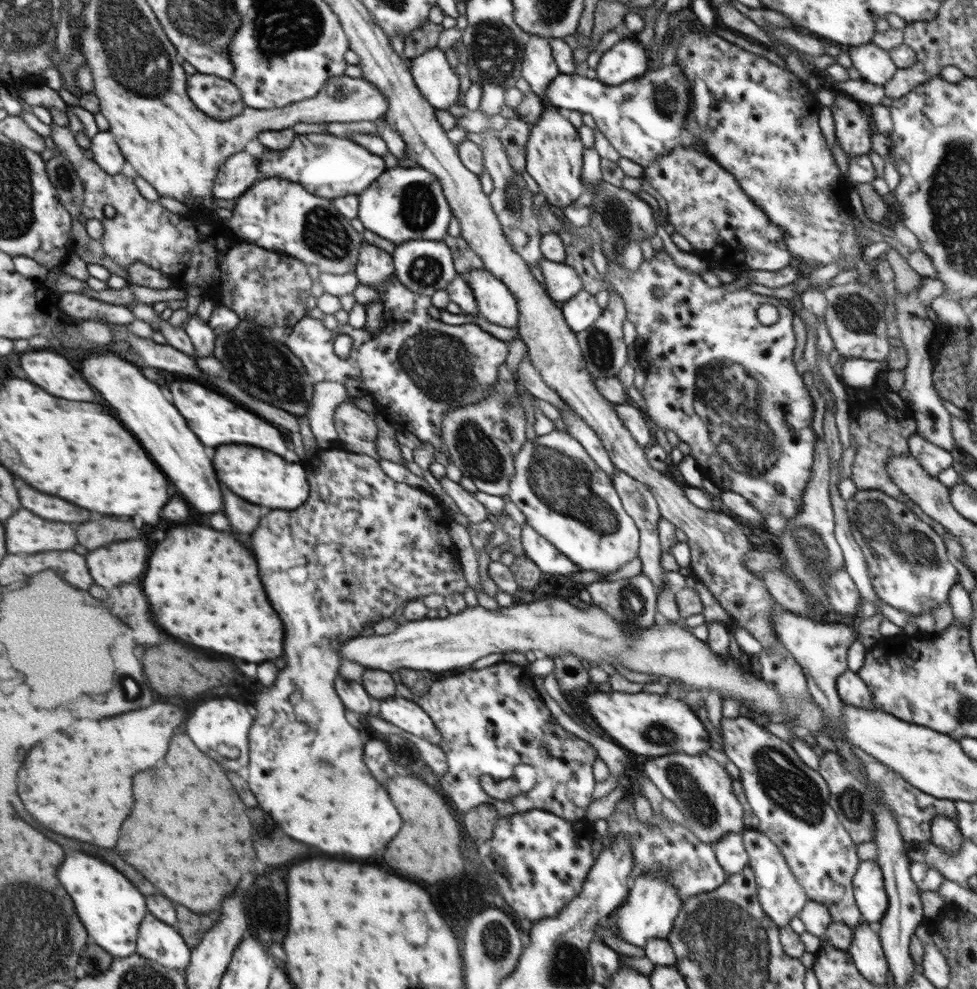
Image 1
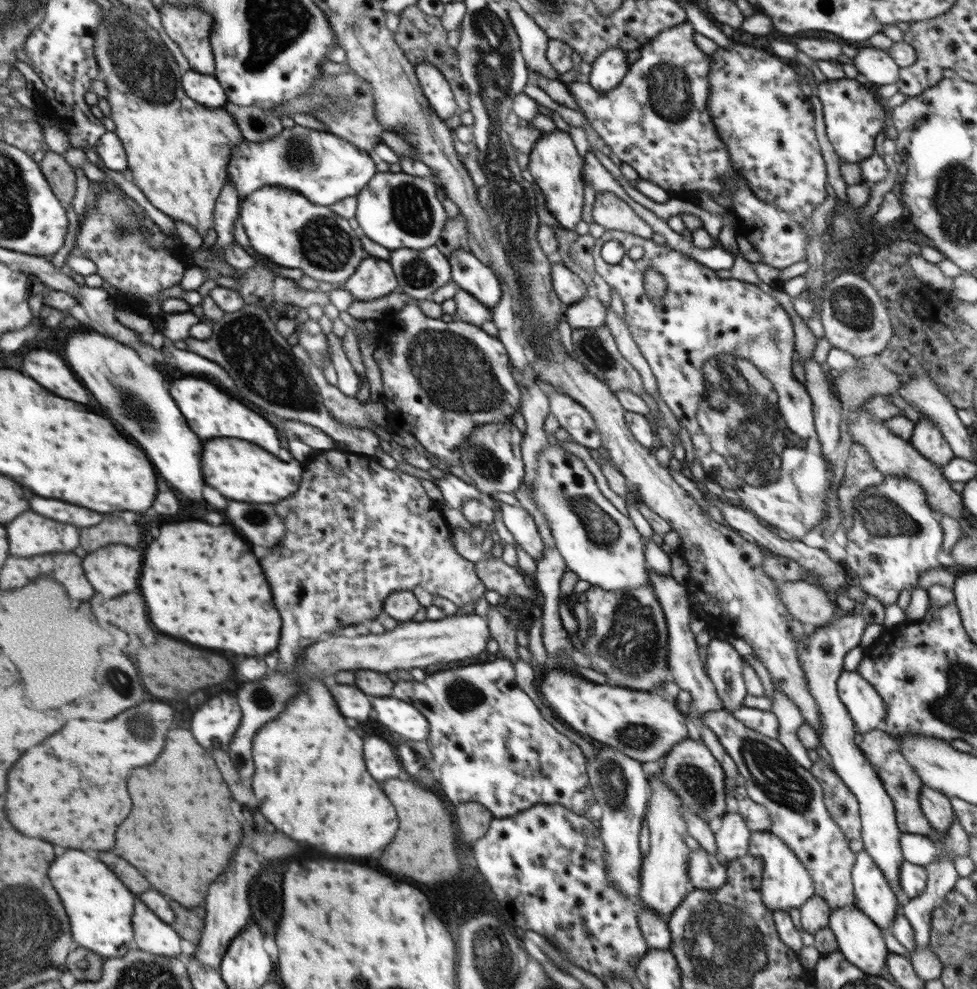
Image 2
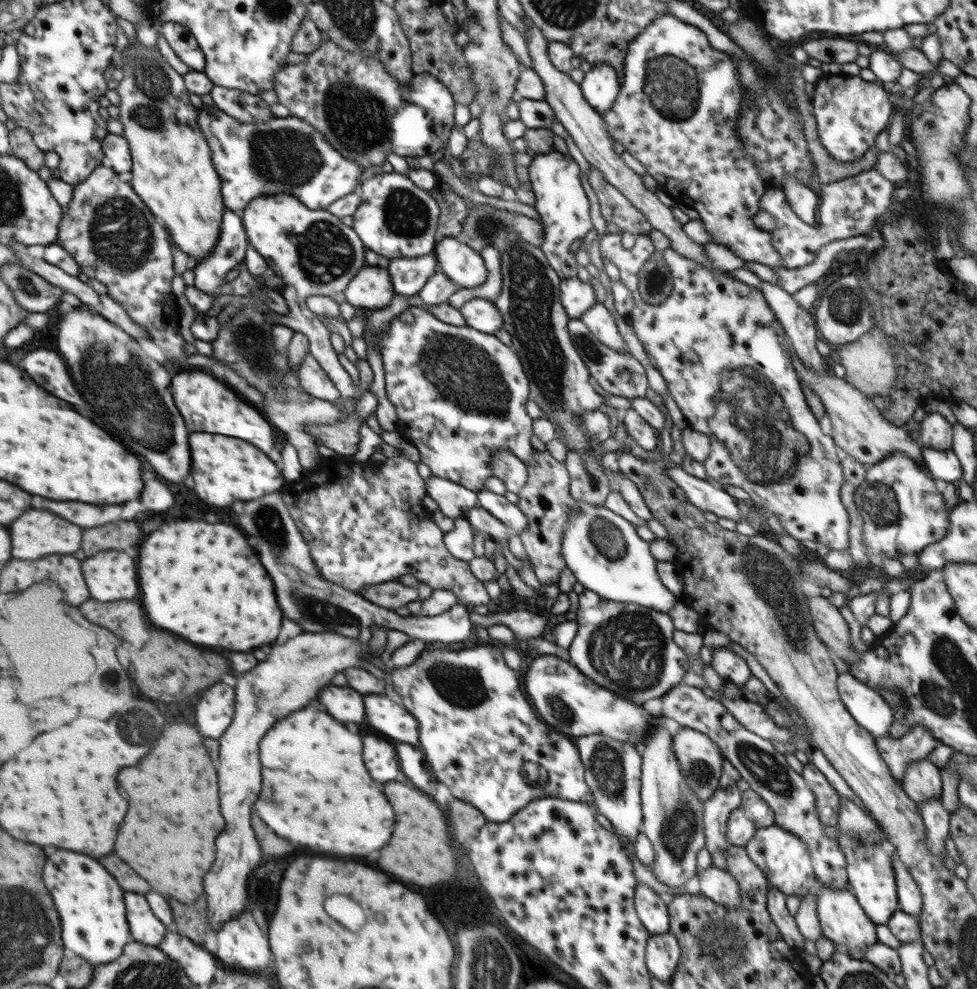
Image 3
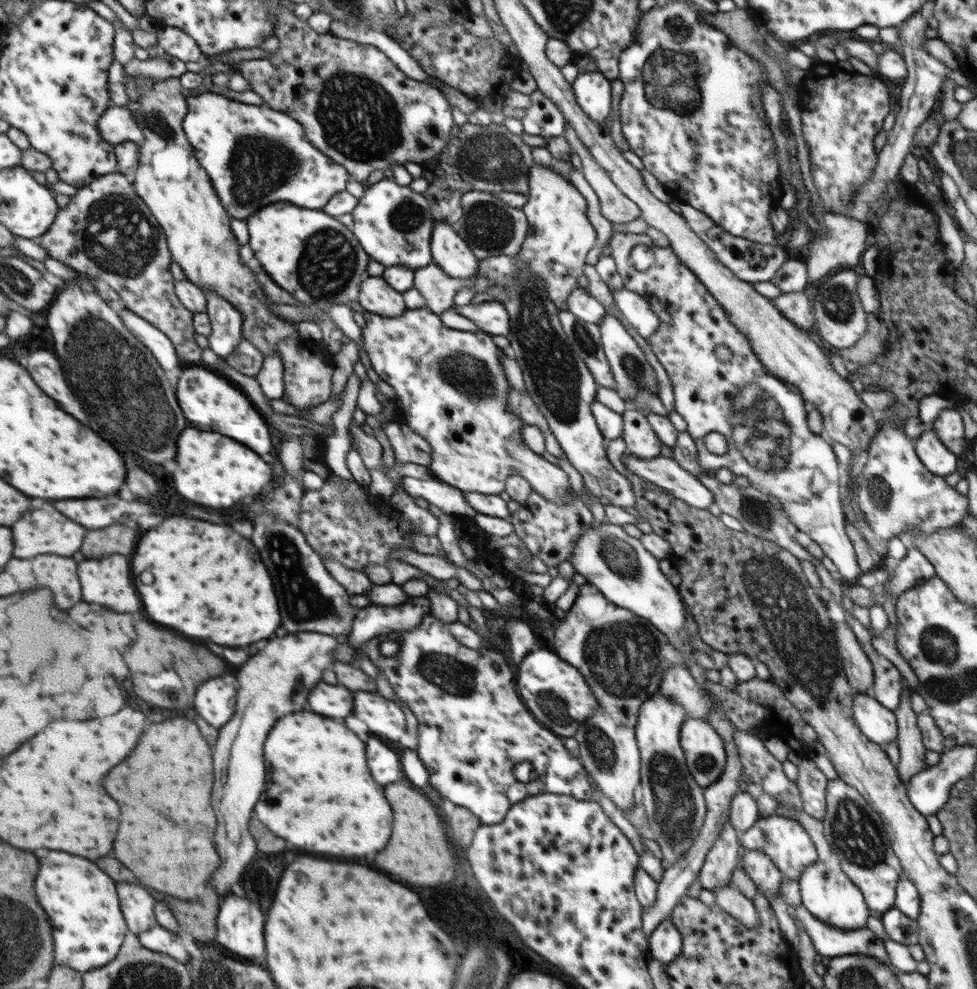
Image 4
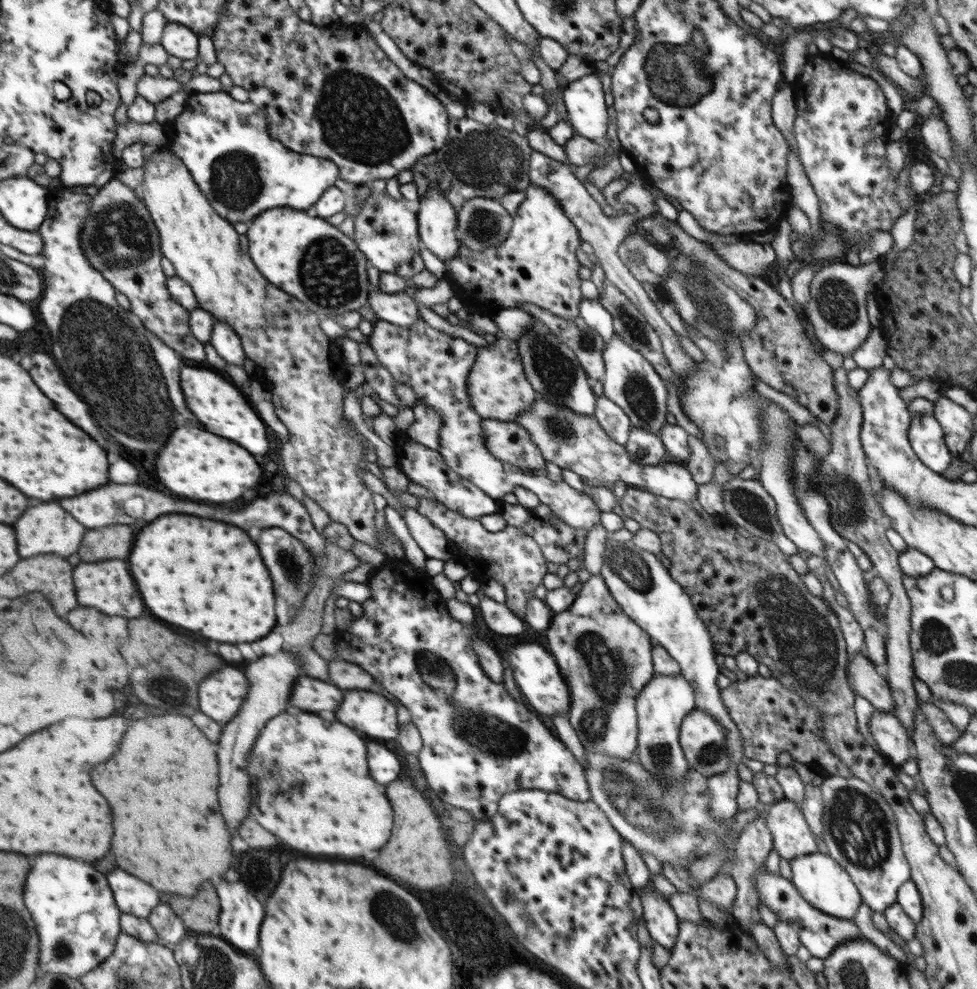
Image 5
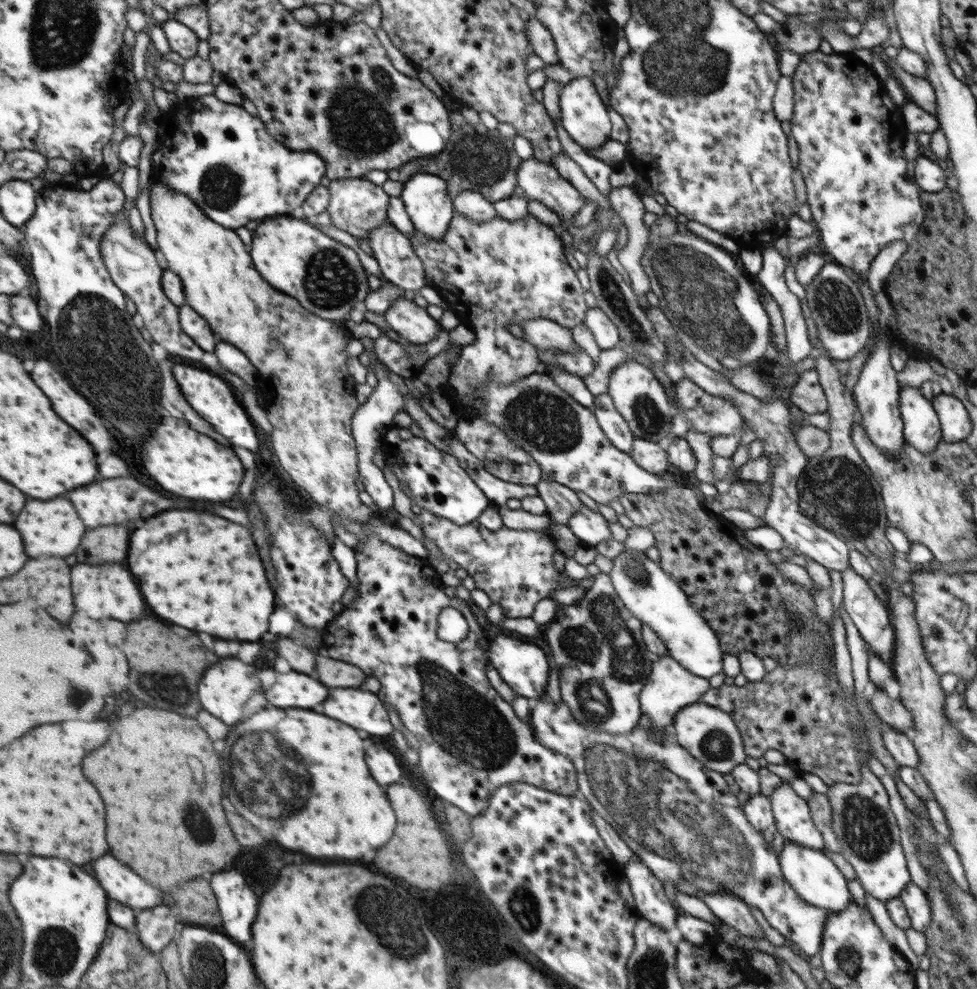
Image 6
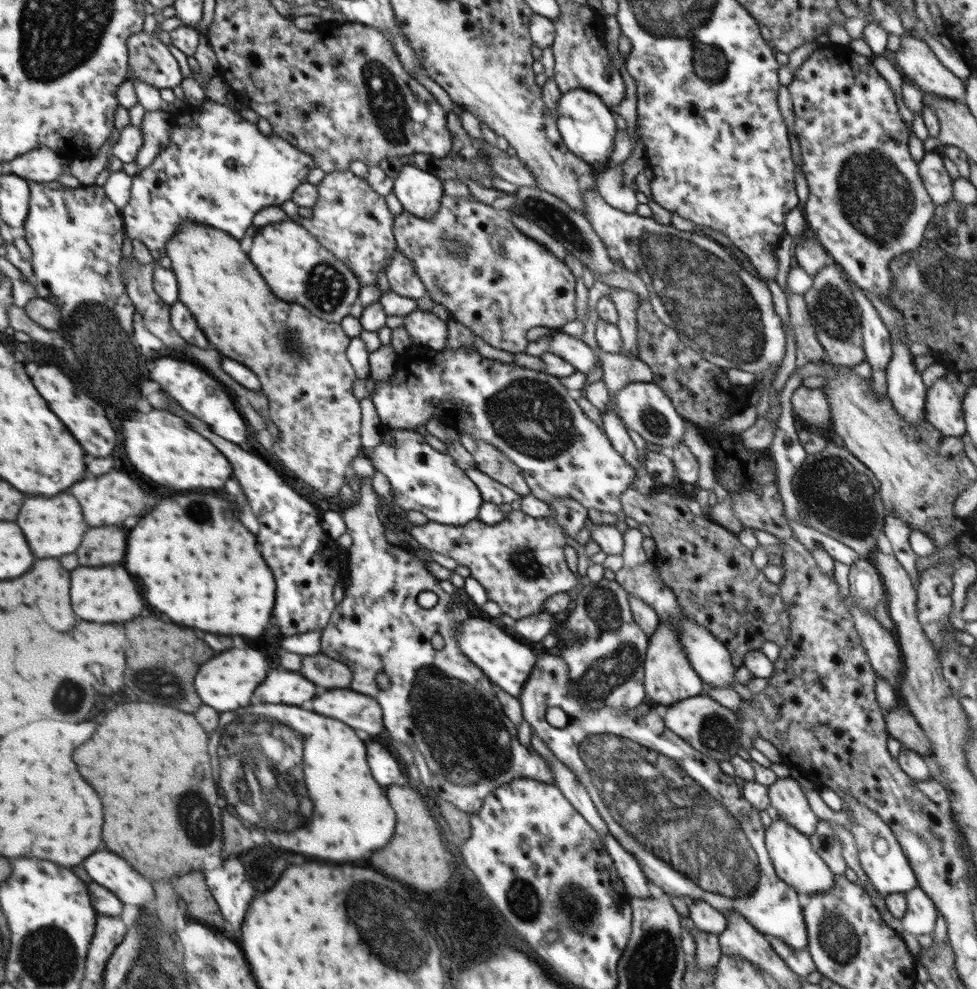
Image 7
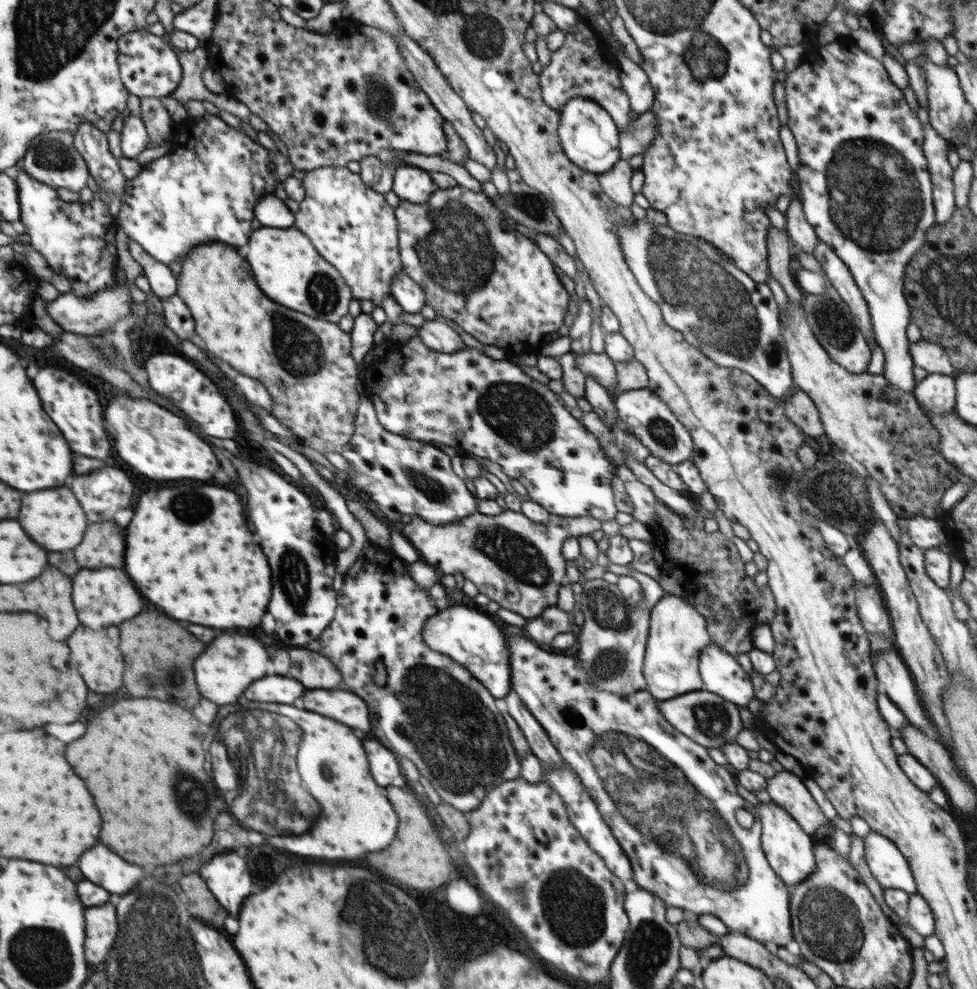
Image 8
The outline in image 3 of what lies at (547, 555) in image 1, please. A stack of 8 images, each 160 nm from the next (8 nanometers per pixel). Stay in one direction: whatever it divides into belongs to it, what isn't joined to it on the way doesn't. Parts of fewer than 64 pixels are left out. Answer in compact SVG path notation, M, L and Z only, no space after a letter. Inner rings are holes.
M482 489L478 493L478 506L502 521L512 533L520 534L527 530L528 521L518 505L510 503L504 495Z

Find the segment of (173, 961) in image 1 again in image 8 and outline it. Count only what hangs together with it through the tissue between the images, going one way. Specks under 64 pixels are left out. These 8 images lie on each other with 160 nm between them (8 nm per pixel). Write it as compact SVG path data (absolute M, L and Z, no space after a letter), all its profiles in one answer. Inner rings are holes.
M94 846L86 850L78 860L78 868L82 870L84 878L118 896L128 894L138 886L142 876L146 876L140 866L128 864L106 846Z

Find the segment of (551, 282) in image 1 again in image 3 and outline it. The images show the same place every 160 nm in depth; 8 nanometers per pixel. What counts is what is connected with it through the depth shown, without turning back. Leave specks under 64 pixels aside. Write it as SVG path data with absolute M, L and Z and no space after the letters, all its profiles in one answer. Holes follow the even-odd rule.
M577 277L561 280L559 289L561 303L570 319L578 319L591 304L597 302L592 285L582 282Z

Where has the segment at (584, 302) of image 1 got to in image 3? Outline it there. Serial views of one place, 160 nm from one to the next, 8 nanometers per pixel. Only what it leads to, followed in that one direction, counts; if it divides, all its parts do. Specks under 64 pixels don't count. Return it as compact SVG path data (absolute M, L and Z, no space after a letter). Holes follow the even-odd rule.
M602 303L591 304L591 307L588 307L579 316L579 319L601 343L618 352L631 354L620 333L618 333L612 313Z

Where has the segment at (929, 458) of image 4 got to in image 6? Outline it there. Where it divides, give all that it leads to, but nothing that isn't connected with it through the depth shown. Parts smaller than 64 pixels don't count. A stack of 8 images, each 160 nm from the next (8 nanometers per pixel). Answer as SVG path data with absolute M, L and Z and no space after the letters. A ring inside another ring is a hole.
M905 384L899 393L900 416L904 440L922 454L931 452L942 439L941 424L933 408L919 388Z

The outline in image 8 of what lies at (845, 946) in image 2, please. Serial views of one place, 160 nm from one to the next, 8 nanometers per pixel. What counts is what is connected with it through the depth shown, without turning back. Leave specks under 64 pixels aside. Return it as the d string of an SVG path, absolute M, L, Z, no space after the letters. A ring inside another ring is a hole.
M763 803L756 807L761 824L761 847L767 856L774 872L788 886L794 886L806 880L816 868L814 842L812 836L802 830L802 827L776 803Z

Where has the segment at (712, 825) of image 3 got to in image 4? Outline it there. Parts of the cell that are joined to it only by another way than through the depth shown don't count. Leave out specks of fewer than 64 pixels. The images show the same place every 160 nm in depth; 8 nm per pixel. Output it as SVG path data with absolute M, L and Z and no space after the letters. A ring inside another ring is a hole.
M726 821L699 872L699 880L705 890L713 891L716 887L733 884L732 871L740 866L739 853L742 846L739 840L738 831Z

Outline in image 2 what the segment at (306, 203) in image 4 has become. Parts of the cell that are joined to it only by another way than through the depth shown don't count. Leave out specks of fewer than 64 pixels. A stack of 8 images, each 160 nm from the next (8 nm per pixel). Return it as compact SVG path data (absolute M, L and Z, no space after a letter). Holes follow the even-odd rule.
M294 124L292 128L282 128L282 133L268 141L240 141L233 149L228 163L229 178L236 188L236 194L244 200L252 192L268 186L288 188L300 192L308 201L318 206L332 206L340 200L357 197L366 184L377 174L376 164L368 153L352 146L346 140L325 131L311 130Z

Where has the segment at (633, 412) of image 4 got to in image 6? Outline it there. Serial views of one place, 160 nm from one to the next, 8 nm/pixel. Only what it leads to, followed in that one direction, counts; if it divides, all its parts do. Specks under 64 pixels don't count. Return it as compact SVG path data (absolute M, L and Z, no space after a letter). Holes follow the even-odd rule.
M635 437L630 455L644 470L652 474L668 470L669 458L664 443L659 444Z

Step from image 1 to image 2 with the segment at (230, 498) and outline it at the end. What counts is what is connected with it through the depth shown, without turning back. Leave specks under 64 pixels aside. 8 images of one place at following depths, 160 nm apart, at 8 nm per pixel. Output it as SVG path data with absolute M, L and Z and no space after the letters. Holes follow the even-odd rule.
M228 500L226 516L252 544L270 548L283 537L285 526L274 504L246 504Z

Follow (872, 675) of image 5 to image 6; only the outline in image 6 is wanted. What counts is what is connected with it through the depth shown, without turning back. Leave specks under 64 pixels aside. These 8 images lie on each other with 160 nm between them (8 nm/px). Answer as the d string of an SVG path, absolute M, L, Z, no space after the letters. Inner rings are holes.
M876 688L876 692L869 701L875 713L881 720L893 729L909 735L913 728L912 713L898 699L893 699L884 690Z

